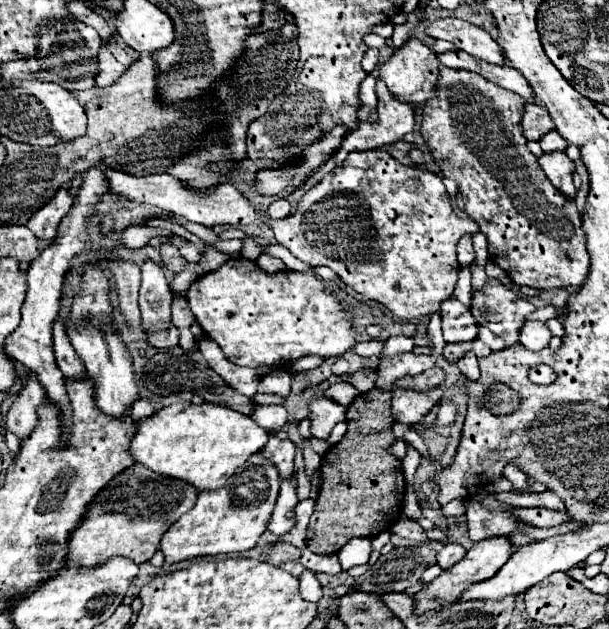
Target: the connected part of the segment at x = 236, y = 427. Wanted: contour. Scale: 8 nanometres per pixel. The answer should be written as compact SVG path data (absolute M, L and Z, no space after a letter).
M176 402L176 404L162 408L160 412L152 414L150 418L138 422L138 432L132 438L130 452L136 462L148 466L154 472L160 472L160 474L166 474L172 478L180 478L180 480L196 486L198 490L218 490L236 472L236 468L240 468L254 452L260 452L266 446L268 436L270 434L264 428L260 428L250 416L244 416L226 406L208 404L208 402L204 402L200 406L196 406L192 402Z

